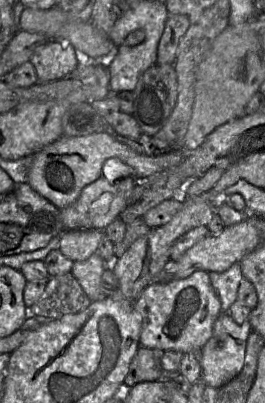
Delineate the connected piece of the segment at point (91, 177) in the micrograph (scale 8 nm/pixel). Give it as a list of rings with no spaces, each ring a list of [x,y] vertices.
[[[107,133],[61,136],[32,155],[27,182],[37,193],[58,209],[62,209],[75,203],[82,189],[102,176],[103,163],[109,158],[116,158],[121,162],[121,177],[131,176],[137,180],[147,178],[175,164],[179,165],[181,157],[181,150],[153,155],[135,153]]]

